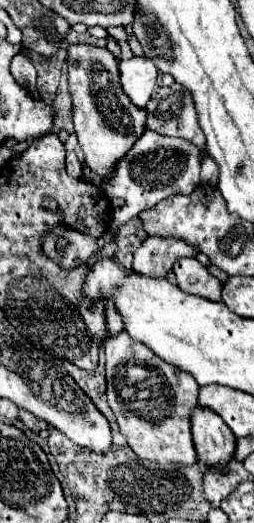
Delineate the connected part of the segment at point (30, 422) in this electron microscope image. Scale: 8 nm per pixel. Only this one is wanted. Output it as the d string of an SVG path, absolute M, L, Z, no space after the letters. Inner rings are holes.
M19 410L19 418L21 418L21 422L23 422L27 428L31 428L33 432L39 432L39 430L49 428L49 424L47 424L47 422L39 420L37 416L33 416L33 414L31 414L31 412L27 412L27 410Z

